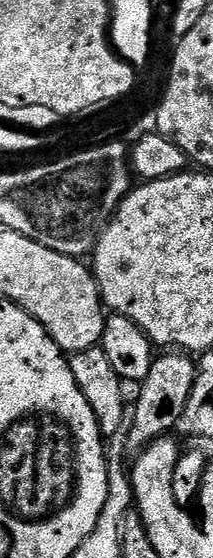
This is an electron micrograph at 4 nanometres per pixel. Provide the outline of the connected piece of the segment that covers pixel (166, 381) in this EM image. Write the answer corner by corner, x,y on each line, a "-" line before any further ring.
156,355
153,366
149,370
149,378
145,378
137,388
139,397
135,400
135,416
133,415
131,429
127,435
128,449
142,450
154,440
162,440
168,434
174,433
171,432
174,428
180,427
185,406
189,402
189,394
195,385
196,375
197,364
190,355

